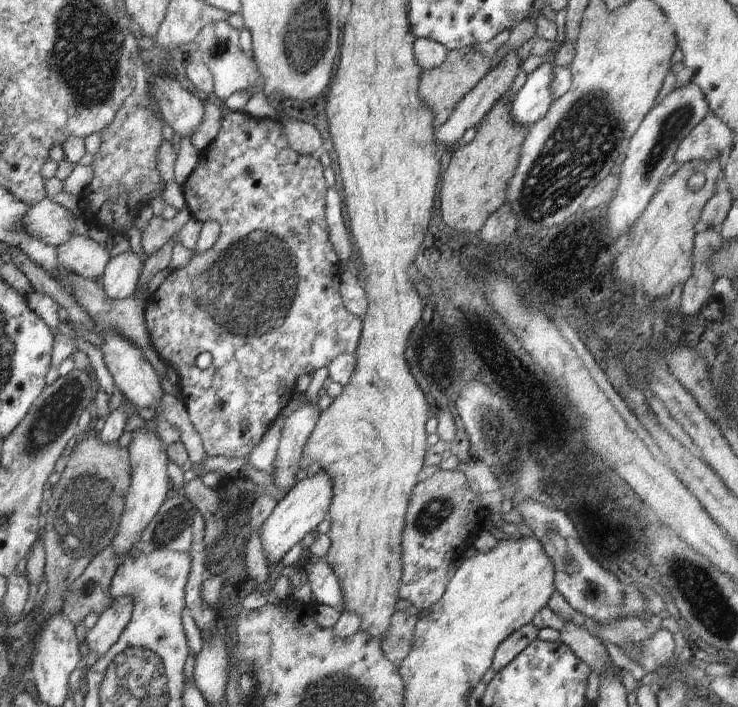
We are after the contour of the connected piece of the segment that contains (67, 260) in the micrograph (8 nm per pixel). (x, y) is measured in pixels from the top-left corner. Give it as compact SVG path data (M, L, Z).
M82 235L72 236L68 242L56 246L56 256L68 272L97 281L111 260L103 241Z

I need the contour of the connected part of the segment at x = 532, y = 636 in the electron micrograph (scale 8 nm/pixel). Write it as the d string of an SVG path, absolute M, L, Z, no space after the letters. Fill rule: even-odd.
M531 623L512 632L512 634L498 646L491 668L498 673L504 666L510 664L528 644L531 644L537 639L538 634L539 630Z

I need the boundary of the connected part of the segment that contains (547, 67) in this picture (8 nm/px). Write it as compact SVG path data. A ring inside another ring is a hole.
M552 63L538 66L528 75L526 84L520 88L510 106L510 116L516 124L530 127L548 114L550 104L554 102L552 92Z

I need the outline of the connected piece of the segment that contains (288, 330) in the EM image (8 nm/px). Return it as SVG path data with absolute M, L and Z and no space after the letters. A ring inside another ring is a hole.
M226 111L223 115L223 122L220 122L222 126L220 126L220 131L218 132L218 136L216 139L212 141L209 146L200 151L200 160L198 160L198 164L196 164L196 168L192 170L192 174L186 178L186 182L184 182L182 186L182 194L184 194L184 198L186 199L186 207L190 212L191 217L196 218L196 220L200 220L202 222L208 222L208 220L216 220L218 224L220 224L221 234L218 238L218 241L210 248L210 250L206 250L206 252L200 252L200 254L194 254L194 257L184 268L180 268L180 270L172 270L171 274L166 276L166 280L162 283L160 288L154 292L150 297L147 298L146 307L144 310L144 319L146 322L146 327L148 330L148 335L150 336L150 341L152 342L153 348L155 352L162 359L162 362L170 366L170 368L174 368L176 370L176 374L178 374L178 378L180 378L178 388L180 389L182 403L185 405L186 411L188 412L190 422L192 422L192 426L198 434L200 434L200 439L202 440L202 445L204 446L204 450L206 450L206 454L208 456L225 456L227 458L234 457L244 457L246 455L250 455L250 452L260 443L262 440L262 436L266 434L268 428L272 425L272 422L281 414L283 408L285 408L290 402L291 399L296 392L297 389L297 379L298 376L302 376L302 374L311 375L322 367L328 367L328 364L338 356L338 354L353 354L358 348L358 342L360 341L360 334L362 329L362 318L358 318L358 316L354 316L346 310L343 304L342 296L340 296L340 284L334 284L338 277L341 277L342 271L340 268L340 260L334 252L334 248L329 240L329 229L325 220L325 195L327 194L326 180L324 179L324 167L322 166L319 160L314 160L312 156L302 156L302 154L297 154L292 148L290 148L290 144L286 142L286 136L284 136L284 126L282 126L282 122L280 120L276 120L274 118L254 118L244 112L240 111ZM203 352L210 352L212 354L213 362L206 368L206 370L200 370L200 368L196 367L196 359Z

